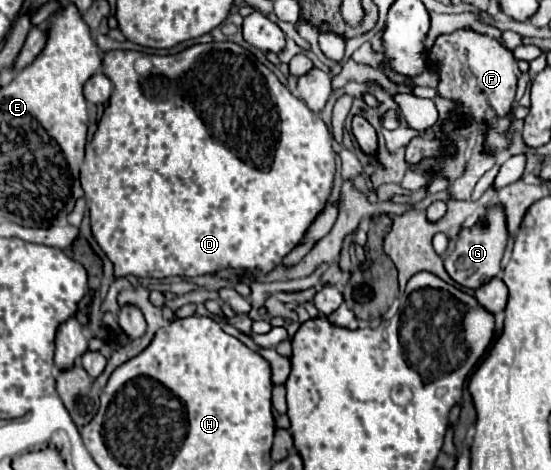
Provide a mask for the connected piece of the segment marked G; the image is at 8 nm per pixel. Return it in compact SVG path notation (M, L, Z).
M501 202L495 206L489 206L483 216L475 220L471 228L461 228L453 252L445 258L445 270L447 274L461 286L465 288L479 288L485 282L489 282L493 276L499 274L501 270L501 260L507 248L507 220L505 220L505 208Z

